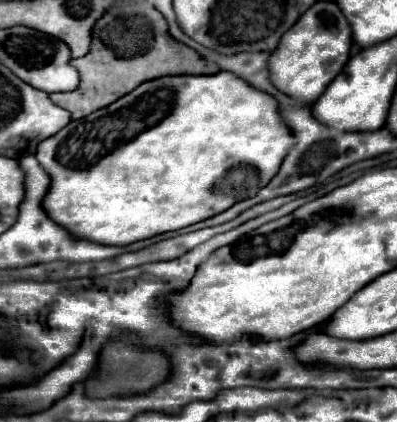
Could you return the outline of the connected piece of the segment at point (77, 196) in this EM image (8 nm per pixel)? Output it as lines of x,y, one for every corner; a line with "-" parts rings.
217,72
213,76
163,76
163,78
143,82
141,86
137,86
133,92
125,94
117,102
113,102
81,120
71,120
71,124
67,124
67,128
63,128
55,136
43,140
43,144
37,148
35,158
39,160
41,168
49,174
51,184
49,184
49,190
43,198
41,206
55,224
65,228
77,240
87,240
87,242
95,242
95,244
103,244
103,246
127,246
137,240
145,240
145,238
151,238
151,236
163,234
163,232
173,232
173,230
197,224
205,218
211,218
211,216
231,208
239,200
255,196
259,192
259,188
267,186
271,176
275,176
275,172
279,170
279,164
283,162
283,156
287,156
291,146
293,146
293,136
281,122
275,100
269,94
263,94
263,92
251,88
249,84
243,84
243,80
231,76
231,72

